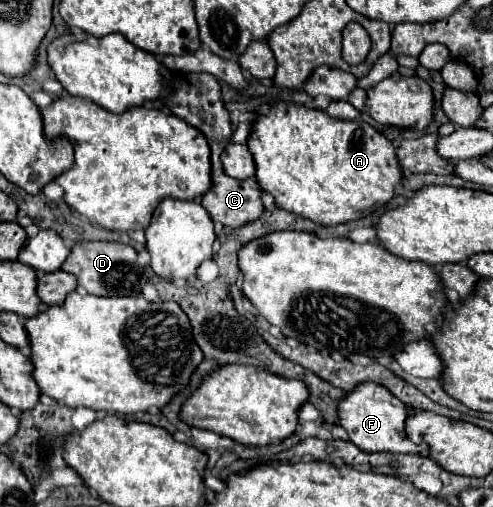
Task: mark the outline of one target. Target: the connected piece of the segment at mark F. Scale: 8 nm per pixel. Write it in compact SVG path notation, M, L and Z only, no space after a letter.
M375 382L359 384L351 394L347 394L343 398L343 402L339 402L339 424L349 432L349 440L357 448L361 448L365 452L429 454L427 444L413 444L407 438L407 434L403 430L407 416L409 416L409 408L403 406L403 402L399 402L397 398L393 398L393 394L389 390L383 390L383 386L379 386Z

